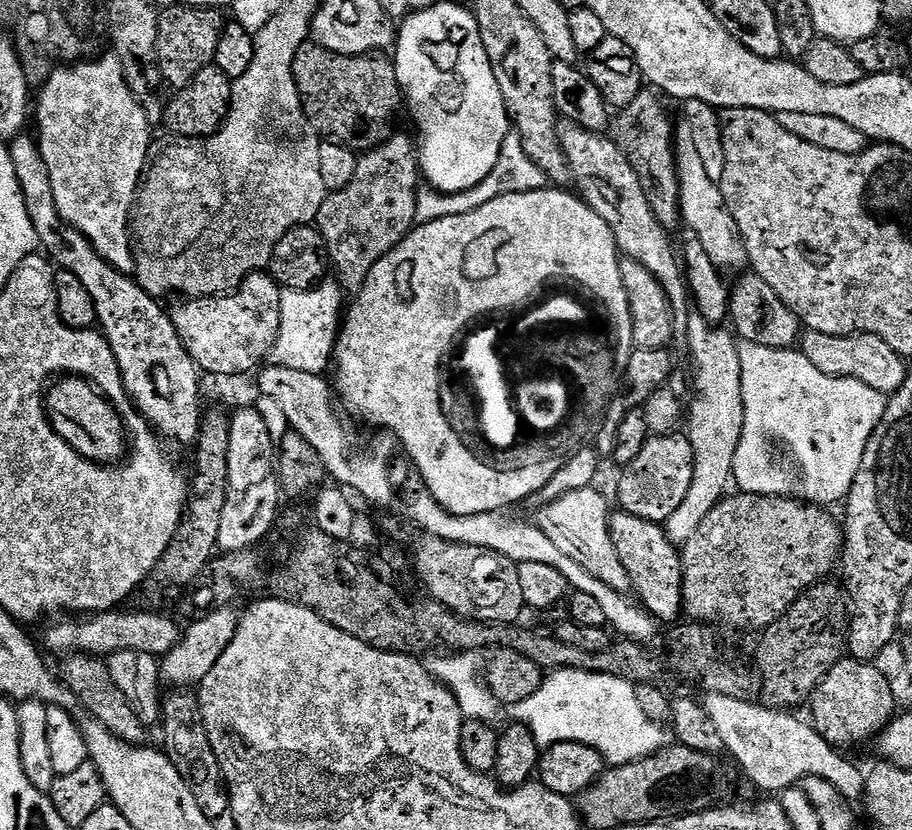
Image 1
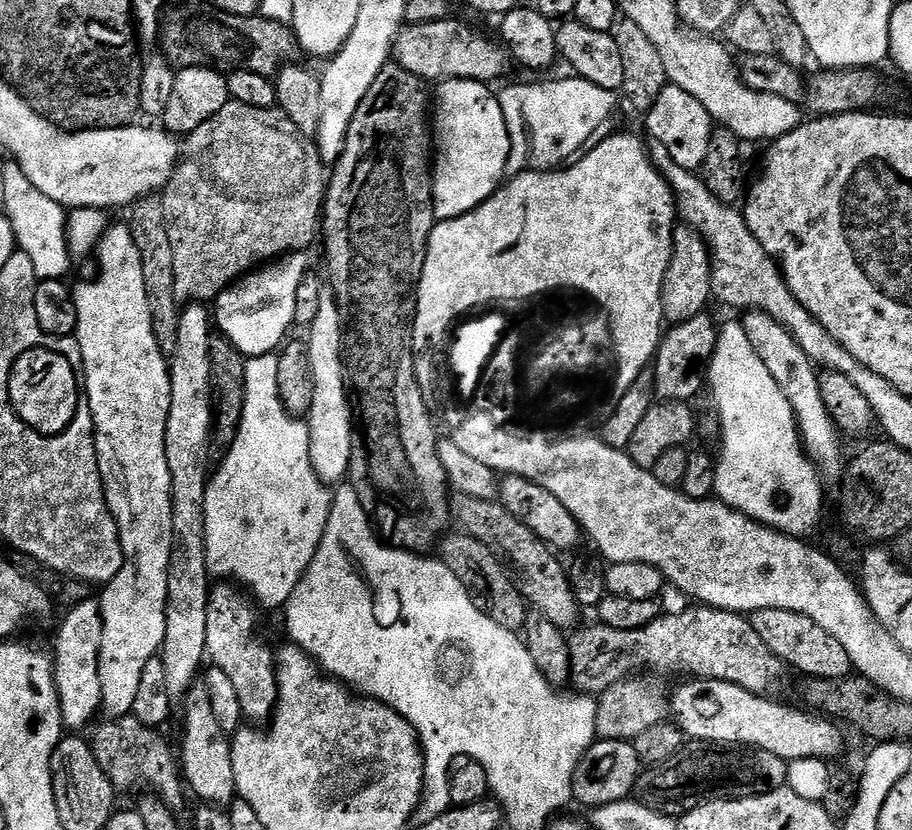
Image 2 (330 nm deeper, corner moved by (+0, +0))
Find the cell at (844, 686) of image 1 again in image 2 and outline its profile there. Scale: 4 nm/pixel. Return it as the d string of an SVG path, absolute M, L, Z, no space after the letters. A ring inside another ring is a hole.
M767 608L751 613L750 619L758 638L770 646L770 650L778 659L784 661L789 669L797 668L805 672L805 677L826 678L827 680L847 680L853 675L854 669L850 662L850 654L846 654L846 646L834 638L834 634L826 634L814 618L806 614L798 614L790 610Z

